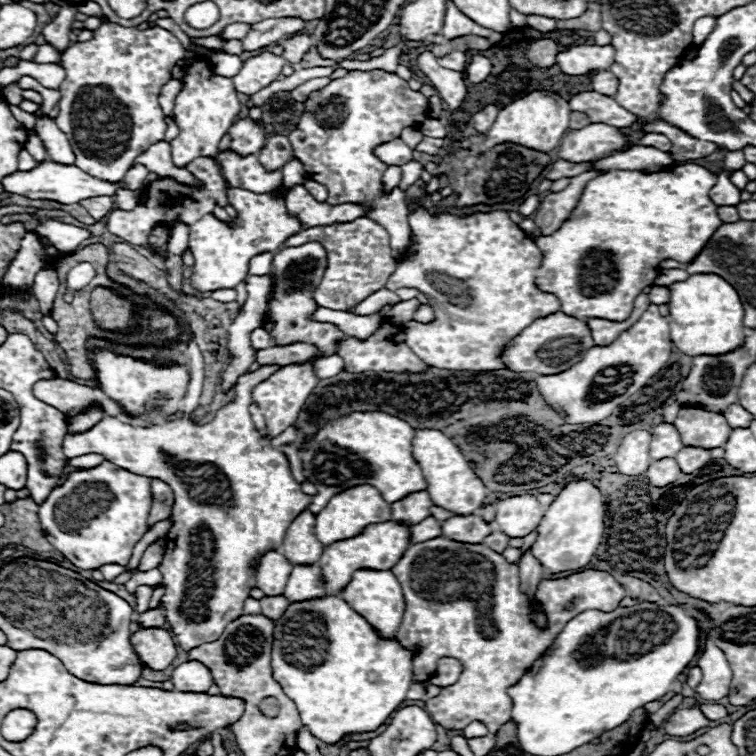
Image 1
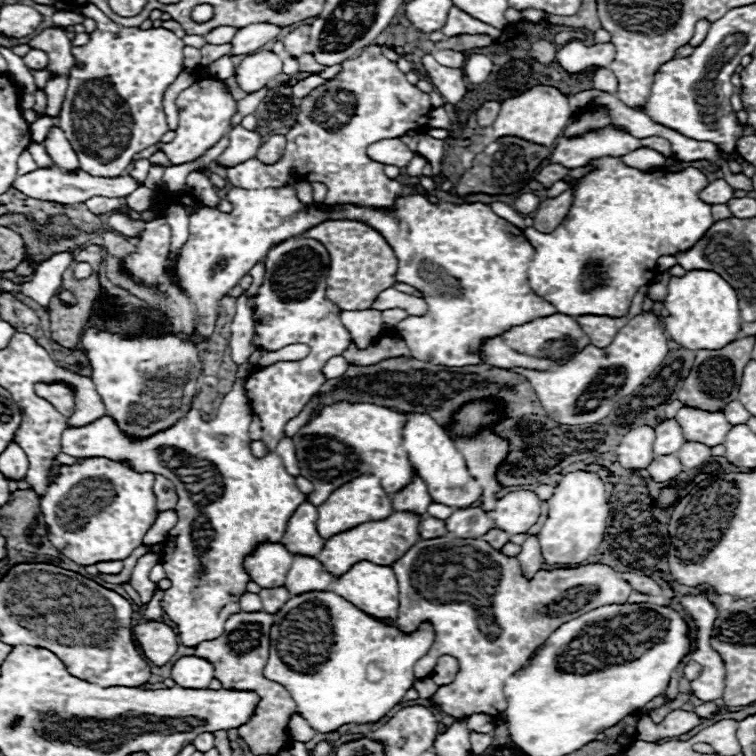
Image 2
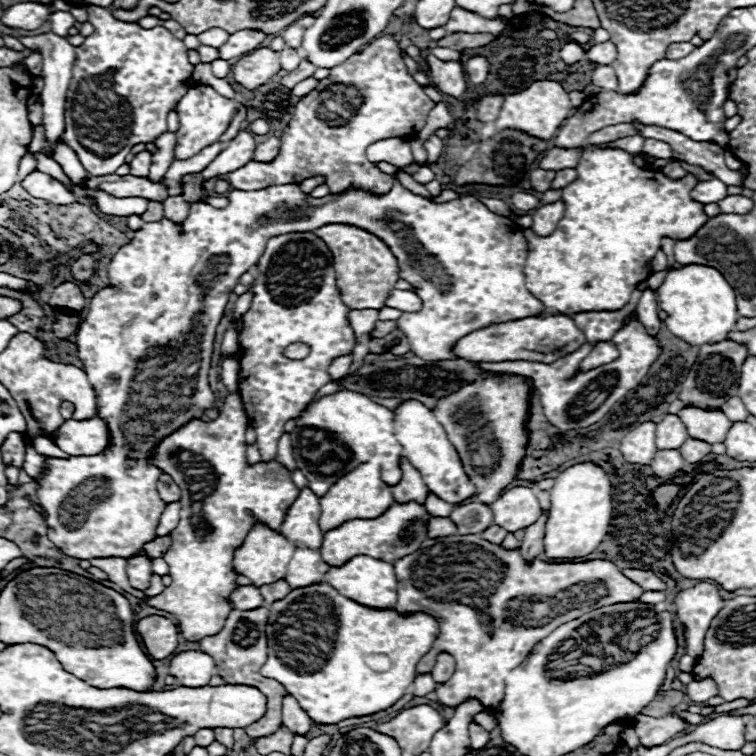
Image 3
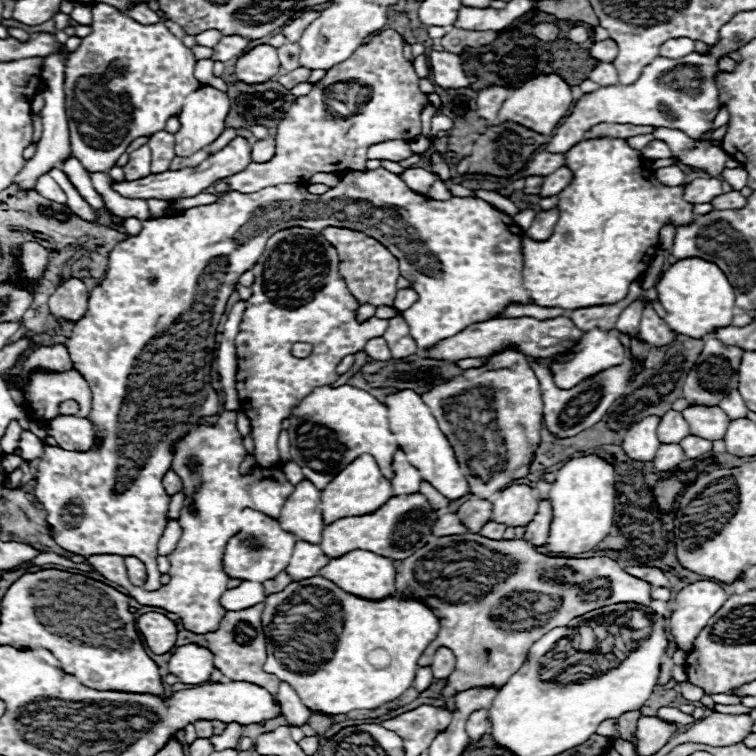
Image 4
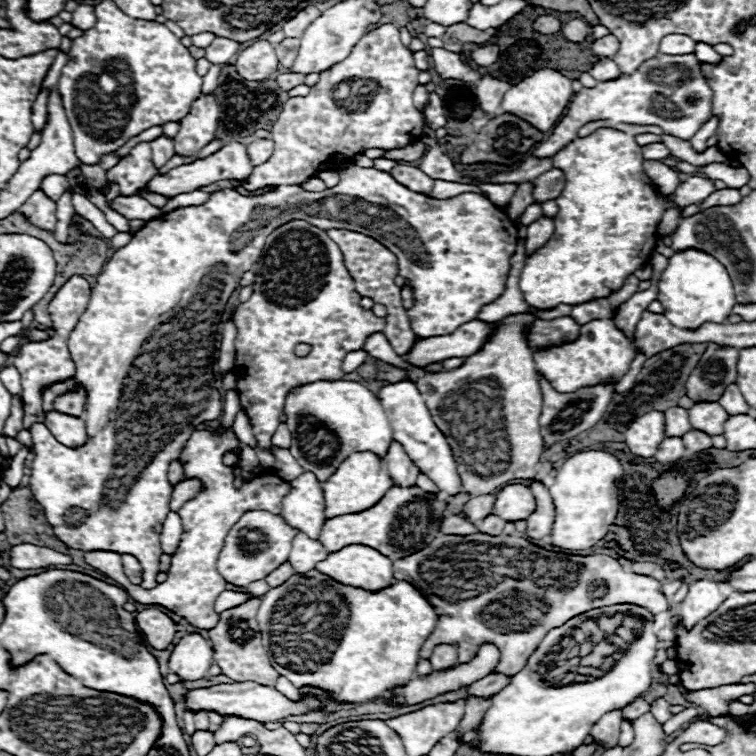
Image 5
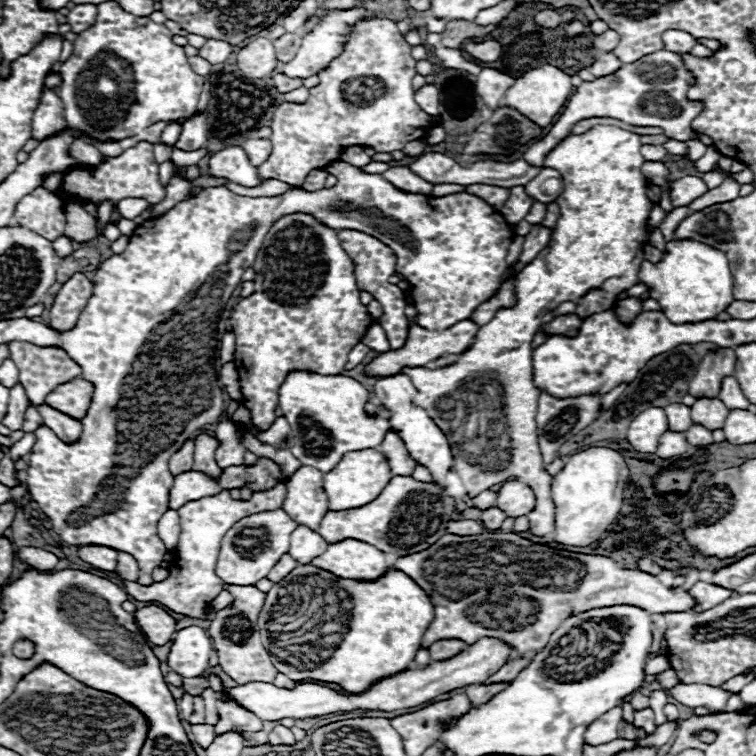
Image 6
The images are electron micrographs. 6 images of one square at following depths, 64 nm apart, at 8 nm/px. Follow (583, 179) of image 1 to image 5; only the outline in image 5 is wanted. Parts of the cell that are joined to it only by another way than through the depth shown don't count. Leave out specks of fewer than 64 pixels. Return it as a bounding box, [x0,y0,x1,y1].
[526,216,554,254]

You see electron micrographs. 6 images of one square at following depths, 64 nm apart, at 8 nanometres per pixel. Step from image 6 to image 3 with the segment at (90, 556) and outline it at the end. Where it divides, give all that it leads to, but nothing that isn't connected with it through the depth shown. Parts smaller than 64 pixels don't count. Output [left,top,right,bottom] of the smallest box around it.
[90,392,298,640]

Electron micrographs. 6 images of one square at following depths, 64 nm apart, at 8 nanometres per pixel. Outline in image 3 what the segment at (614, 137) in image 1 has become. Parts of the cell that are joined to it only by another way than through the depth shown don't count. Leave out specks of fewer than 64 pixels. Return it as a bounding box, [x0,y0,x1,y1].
[538,136,646,170]

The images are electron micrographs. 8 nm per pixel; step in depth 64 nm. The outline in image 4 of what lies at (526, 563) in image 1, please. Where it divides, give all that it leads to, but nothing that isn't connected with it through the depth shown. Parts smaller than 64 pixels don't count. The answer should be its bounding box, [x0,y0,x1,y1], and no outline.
[524,498,552,546]

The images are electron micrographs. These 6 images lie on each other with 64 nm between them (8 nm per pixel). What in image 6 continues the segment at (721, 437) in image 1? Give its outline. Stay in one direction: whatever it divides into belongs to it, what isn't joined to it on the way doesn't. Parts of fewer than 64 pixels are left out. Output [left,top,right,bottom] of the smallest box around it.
[692,398,730,430]

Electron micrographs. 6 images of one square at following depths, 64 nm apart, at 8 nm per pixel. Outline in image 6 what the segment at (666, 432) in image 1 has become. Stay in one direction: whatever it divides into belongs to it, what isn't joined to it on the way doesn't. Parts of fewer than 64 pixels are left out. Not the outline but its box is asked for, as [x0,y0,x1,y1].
[666,404,692,432]

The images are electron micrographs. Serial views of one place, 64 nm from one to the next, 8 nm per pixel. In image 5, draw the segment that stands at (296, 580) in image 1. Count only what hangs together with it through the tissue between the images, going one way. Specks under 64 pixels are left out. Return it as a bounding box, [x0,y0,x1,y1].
[290,532,326,572]

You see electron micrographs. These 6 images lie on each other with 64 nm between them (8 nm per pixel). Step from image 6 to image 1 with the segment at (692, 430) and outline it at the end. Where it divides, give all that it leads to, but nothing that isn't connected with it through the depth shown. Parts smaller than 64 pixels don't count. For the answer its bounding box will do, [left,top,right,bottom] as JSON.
[676,446,710,474]

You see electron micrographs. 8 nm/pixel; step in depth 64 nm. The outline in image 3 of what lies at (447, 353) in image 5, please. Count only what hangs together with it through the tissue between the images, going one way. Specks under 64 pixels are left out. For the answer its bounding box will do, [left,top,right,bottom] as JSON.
[452,316,586,362]

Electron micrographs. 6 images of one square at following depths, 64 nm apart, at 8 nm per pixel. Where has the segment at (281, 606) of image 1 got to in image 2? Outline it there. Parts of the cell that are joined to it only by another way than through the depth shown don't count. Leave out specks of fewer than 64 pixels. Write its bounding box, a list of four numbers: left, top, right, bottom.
[260,586,290,614]

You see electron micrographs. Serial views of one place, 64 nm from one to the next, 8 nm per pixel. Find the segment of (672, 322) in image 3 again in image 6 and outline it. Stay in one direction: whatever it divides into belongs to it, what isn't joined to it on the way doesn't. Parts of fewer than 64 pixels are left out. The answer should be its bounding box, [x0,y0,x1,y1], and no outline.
[638,240,734,324]

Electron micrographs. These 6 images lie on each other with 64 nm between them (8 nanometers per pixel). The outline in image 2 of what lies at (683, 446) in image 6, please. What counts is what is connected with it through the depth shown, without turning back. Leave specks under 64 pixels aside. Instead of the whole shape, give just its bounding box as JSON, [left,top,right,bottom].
[648,454,682,482]

